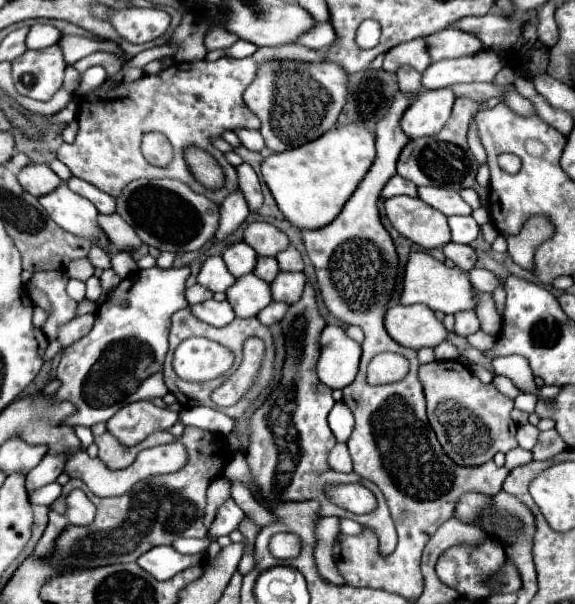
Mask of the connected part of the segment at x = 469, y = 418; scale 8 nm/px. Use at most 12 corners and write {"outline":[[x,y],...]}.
{"outline":[[461,362],[419,368],[443,452],[481,466],[517,448],[513,400]]}

